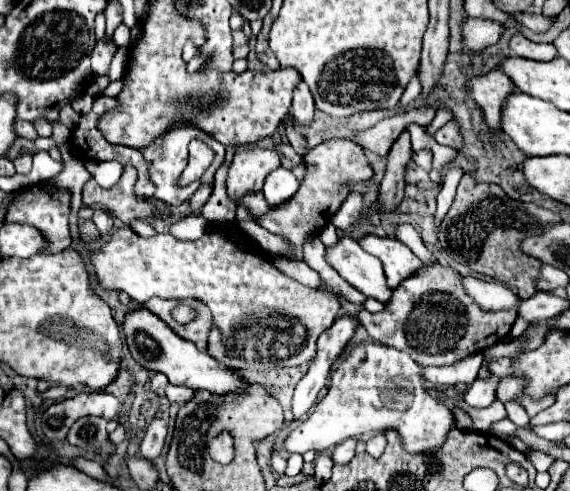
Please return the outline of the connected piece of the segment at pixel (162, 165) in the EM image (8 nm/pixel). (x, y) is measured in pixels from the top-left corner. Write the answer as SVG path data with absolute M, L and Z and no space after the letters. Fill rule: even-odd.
M180 126L180 128L174 128L174 130L170 130L170 132L166 132L162 138L156 140L156 144L148 146L148 148L144 150L144 160L148 162L150 180L152 180L152 184L156 186L154 198L160 200L160 202L164 202L164 204L168 204L170 208L174 208L174 206L180 206L182 202L186 202L186 200L198 190L200 184L204 184L204 182L214 182L214 172L216 172L216 170L220 168L220 164L224 162L224 148L222 148L220 142L216 142L212 136L204 134L202 130L196 130L196 128L192 128L192 126ZM194 138L206 142L206 144L214 150L214 162L212 162L210 168L206 168L206 172L202 174L202 178L200 178L198 182L192 182L190 186L180 188L180 186L178 186L178 178L180 178L180 174L184 172L184 168L186 168L186 164L188 164L188 144L190 144Z

